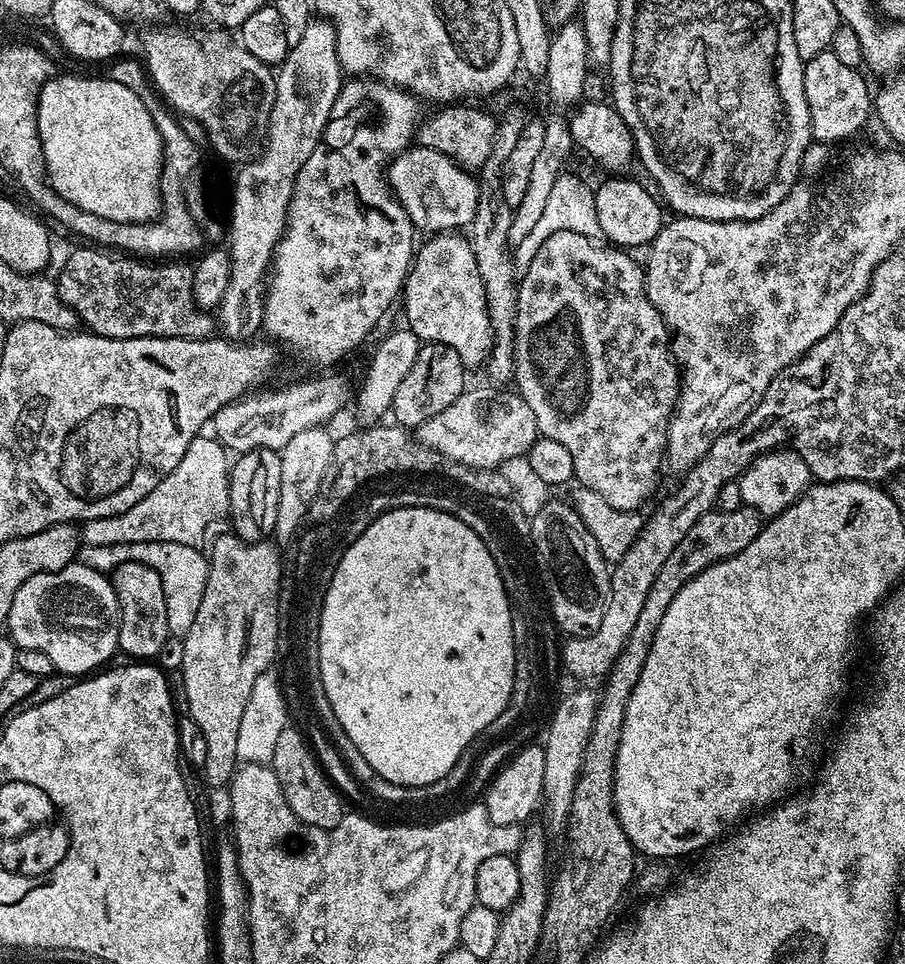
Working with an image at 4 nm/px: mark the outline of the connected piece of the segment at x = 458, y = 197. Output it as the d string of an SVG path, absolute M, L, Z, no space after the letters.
M409 147L407 152L392 161L390 183L396 199L410 214L412 225L421 233L456 232L467 229L474 222L480 201L477 177L438 150Z

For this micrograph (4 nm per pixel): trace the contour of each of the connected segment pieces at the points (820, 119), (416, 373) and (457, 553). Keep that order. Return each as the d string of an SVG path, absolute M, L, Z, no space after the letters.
M830 50L805 60L802 86L806 90L813 141L832 146L835 140L848 140L867 122L868 115L873 115L874 96L871 91L868 93L863 75L860 68L846 66Z
M421 343L420 354L410 374L398 386L398 394L394 394L391 419L400 427L414 430L422 426L422 422L434 418L434 414L446 410L453 402L458 402L460 395L466 391L464 384L466 369L462 358L458 358L458 350L450 350L450 346L441 344Z
M395 508L370 522L337 562L318 617L322 685L338 722L342 722L343 729L362 757L378 775L398 786L422 787L445 778L459 762L462 752L473 747L477 743L475 740L491 729L492 723L511 701L516 666L515 632L512 629L514 611L509 589L503 584L496 561L497 557L484 545L483 535L467 519L459 520L450 513L430 508Z

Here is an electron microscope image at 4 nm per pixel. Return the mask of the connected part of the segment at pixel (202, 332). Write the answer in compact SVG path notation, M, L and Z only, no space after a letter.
M80 246L84 248L76 249L64 264L64 268L57 275L57 288L59 296L64 304L75 310L77 319L92 333L102 337L110 337L115 340L129 340L132 337L162 337L162 336L186 336L189 340L207 340L214 332L214 316L211 311L198 306L194 298L195 271L191 267L187 268L184 264L172 264L176 262L160 262L158 266L152 266L150 262L138 259L137 257L126 254L115 254L111 251L101 249L96 246Z

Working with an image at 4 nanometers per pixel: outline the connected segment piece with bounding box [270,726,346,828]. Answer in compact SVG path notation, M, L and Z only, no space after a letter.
M289 726L278 737L270 767L278 778L278 786L282 786L282 794L286 794L286 802L290 802L290 810L294 810L300 821L315 828L333 828L346 815L346 800L325 772L325 765L315 755L318 756L305 733Z

